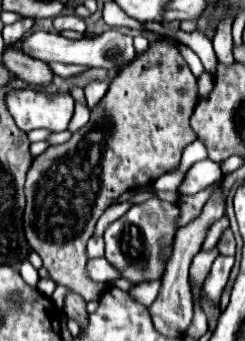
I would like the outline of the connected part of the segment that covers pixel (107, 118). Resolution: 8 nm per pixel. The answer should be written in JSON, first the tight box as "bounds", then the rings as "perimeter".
{"bounds":[24,36,198,302],"perimeter":[[[170,36],[150,42],[146,52],[138,54],[132,64],[116,74],[106,96],[90,110],[90,122],[74,132],[68,142],[50,146],[46,152],[34,158],[28,170],[24,186],[24,236],[30,248],[40,254],[50,278],[56,284],[76,290],[86,302],[98,300],[106,290],[106,284],[90,280],[86,272],[86,242],[94,234],[98,218],[120,194],[140,186],[150,186],[162,174],[178,168],[184,146],[196,140],[188,120],[198,104],[198,82],[182,58],[178,46],[180,42]]]}

